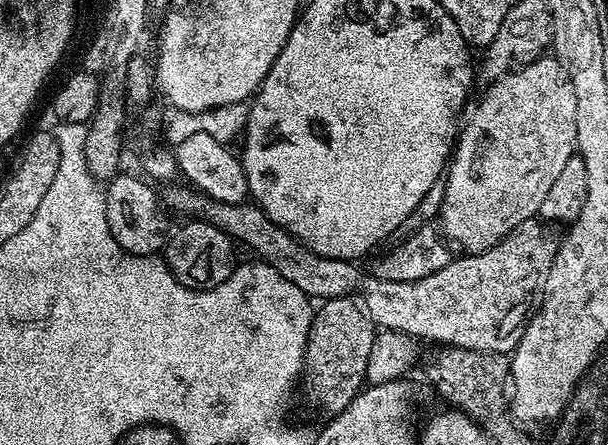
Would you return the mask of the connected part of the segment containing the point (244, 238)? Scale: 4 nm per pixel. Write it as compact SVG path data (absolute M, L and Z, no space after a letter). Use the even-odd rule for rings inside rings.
M177 184L166 185L169 187L159 194L166 211L174 210L177 214L189 214L185 216L210 222L240 245L242 242L250 246L260 261L275 268L279 276L291 280L291 284L295 284L295 288L302 290L309 299L347 298L356 295L361 286L359 298L374 327L399 331L414 338L434 338L445 348L508 351L509 337L513 333L516 335L530 317L529 305L533 302L533 293L546 285L555 257L553 238L545 231L546 223L528 218L502 242L480 252L457 256L461 258L454 257L443 268L431 272L431 276L410 282L374 276L361 282L361 270L357 264L344 258L319 256L282 226L272 222L260 206L245 202L227 204L208 198L188 184L173 185Z

